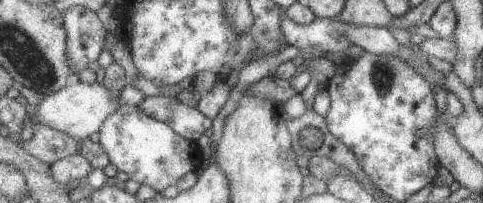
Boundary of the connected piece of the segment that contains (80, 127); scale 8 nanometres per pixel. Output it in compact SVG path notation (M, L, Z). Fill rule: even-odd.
M74 81L60 92L45 97L37 107L39 123L47 124L74 138L84 139L96 132L100 134L107 118L111 117L121 106L120 95L115 95L106 84L100 84L98 81L93 83Z

